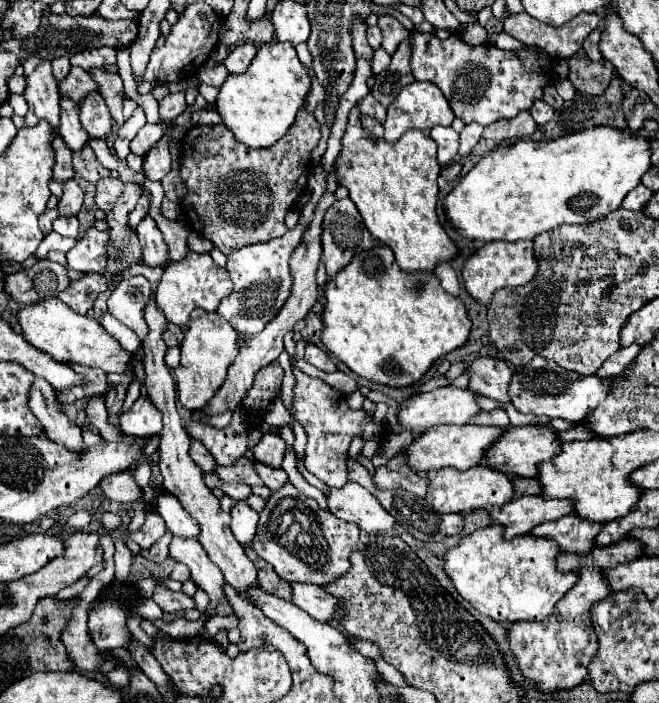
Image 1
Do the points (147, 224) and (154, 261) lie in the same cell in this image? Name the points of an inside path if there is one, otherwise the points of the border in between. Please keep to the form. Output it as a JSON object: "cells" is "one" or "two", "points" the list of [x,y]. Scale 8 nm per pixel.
{"cells":"one","points":[[149,244]]}

